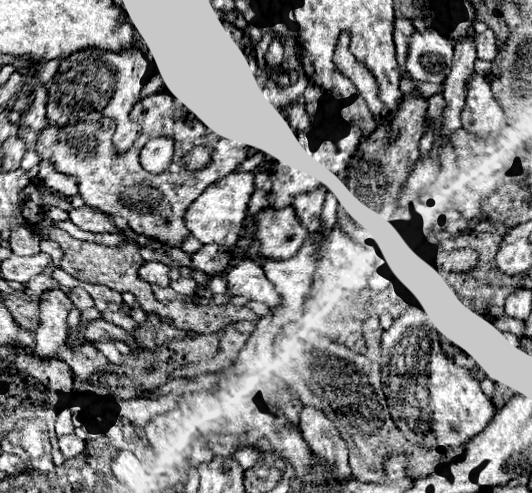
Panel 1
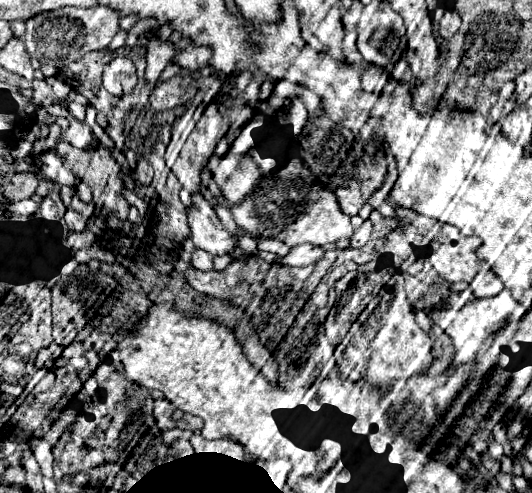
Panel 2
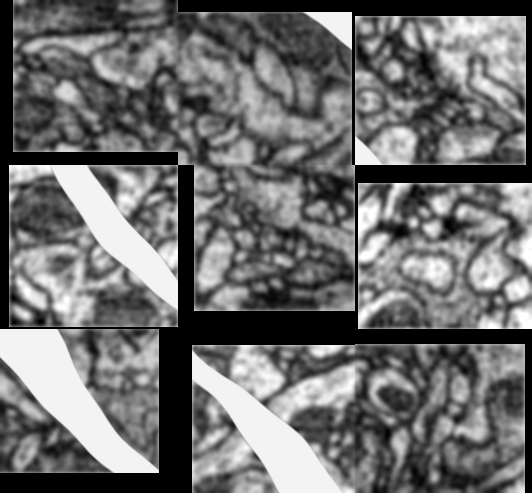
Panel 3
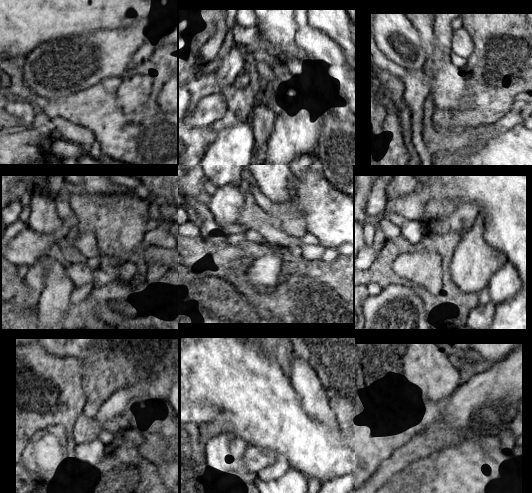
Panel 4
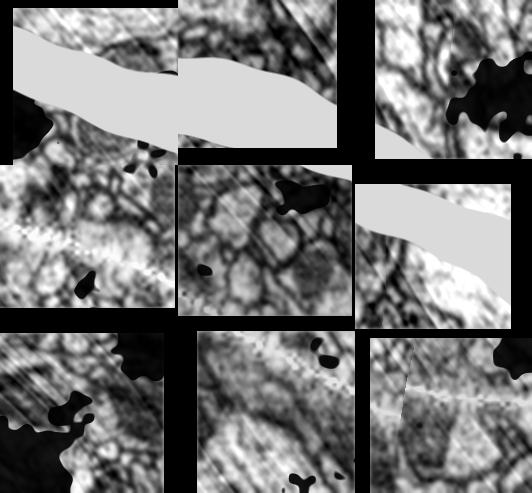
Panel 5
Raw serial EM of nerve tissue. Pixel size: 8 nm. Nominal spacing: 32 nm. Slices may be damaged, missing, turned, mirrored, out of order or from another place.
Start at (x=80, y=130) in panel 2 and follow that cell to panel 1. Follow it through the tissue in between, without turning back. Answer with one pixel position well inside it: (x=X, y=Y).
(x=92, y=221)

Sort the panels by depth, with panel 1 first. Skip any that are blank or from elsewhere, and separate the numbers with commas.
1, 3, 4, 5, 2

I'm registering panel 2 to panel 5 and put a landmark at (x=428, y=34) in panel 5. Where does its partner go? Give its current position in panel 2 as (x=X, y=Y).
(x=349, y=15)

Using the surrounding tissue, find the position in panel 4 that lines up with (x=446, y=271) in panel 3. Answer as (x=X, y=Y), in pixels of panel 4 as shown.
(x=435, y=269)

